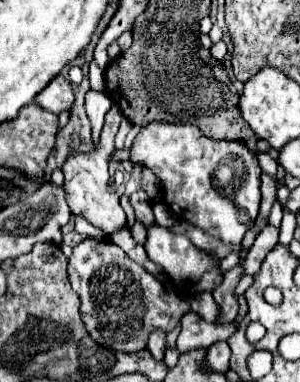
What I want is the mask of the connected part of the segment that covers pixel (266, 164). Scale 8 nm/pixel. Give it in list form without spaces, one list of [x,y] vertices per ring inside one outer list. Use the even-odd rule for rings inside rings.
[[[261,152],[261,154],[257,154],[257,162],[259,162],[259,166],[261,166],[263,172],[267,172],[269,176],[273,176],[277,180],[277,176],[275,176],[277,168],[275,168],[275,160],[271,156],[267,156],[265,152]]]

